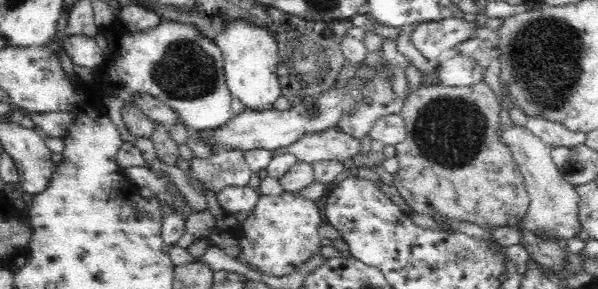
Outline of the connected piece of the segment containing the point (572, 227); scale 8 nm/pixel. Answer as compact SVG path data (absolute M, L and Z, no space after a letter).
M503 126L500 129L500 140L503 142L515 158L519 170L522 172L527 195L531 202L523 220L519 224L519 231L542 232L546 236L554 236L557 240L567 241L575 238L582 230L579 222L579 194L576 187L565 181L565 178L557 169L557 166L551 159L551 150L547 144L539 140L539 138L526 127Z

